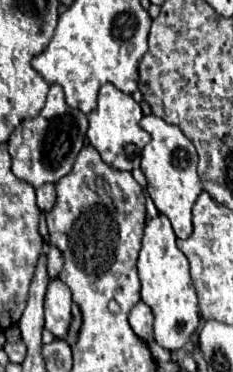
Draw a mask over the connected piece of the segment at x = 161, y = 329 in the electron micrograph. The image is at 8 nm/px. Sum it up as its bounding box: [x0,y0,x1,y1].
[137,214,199,352]

